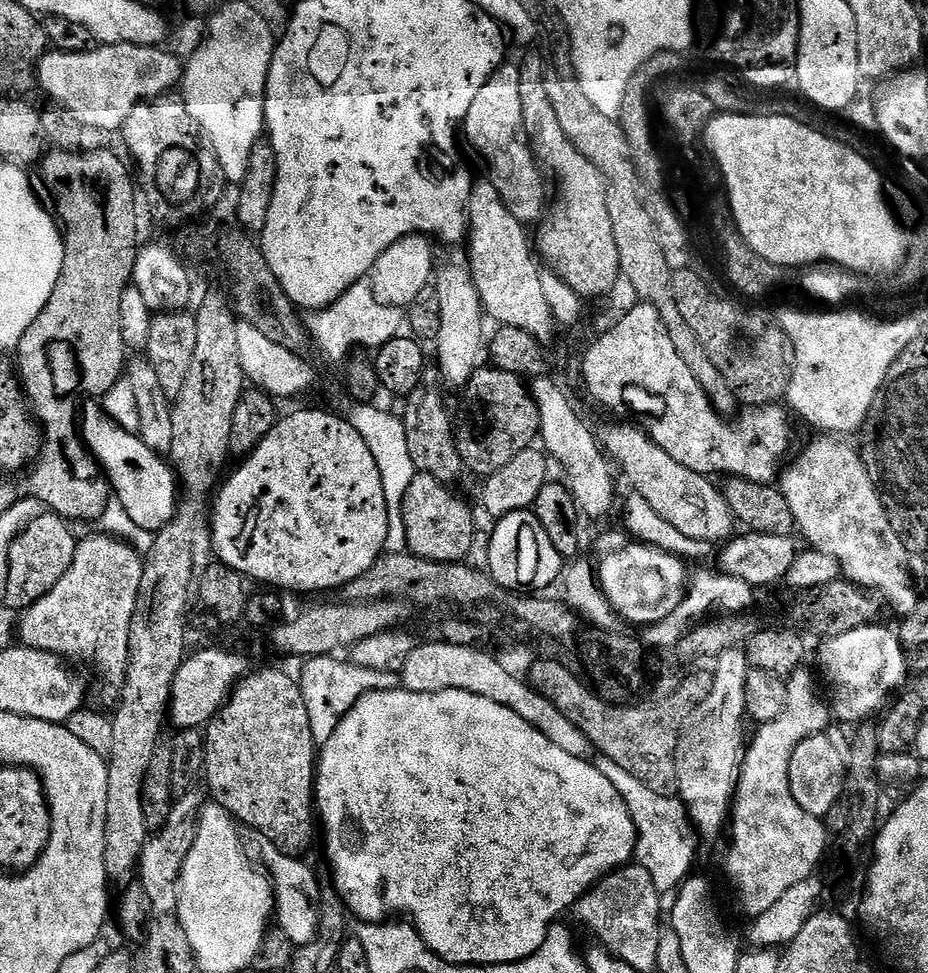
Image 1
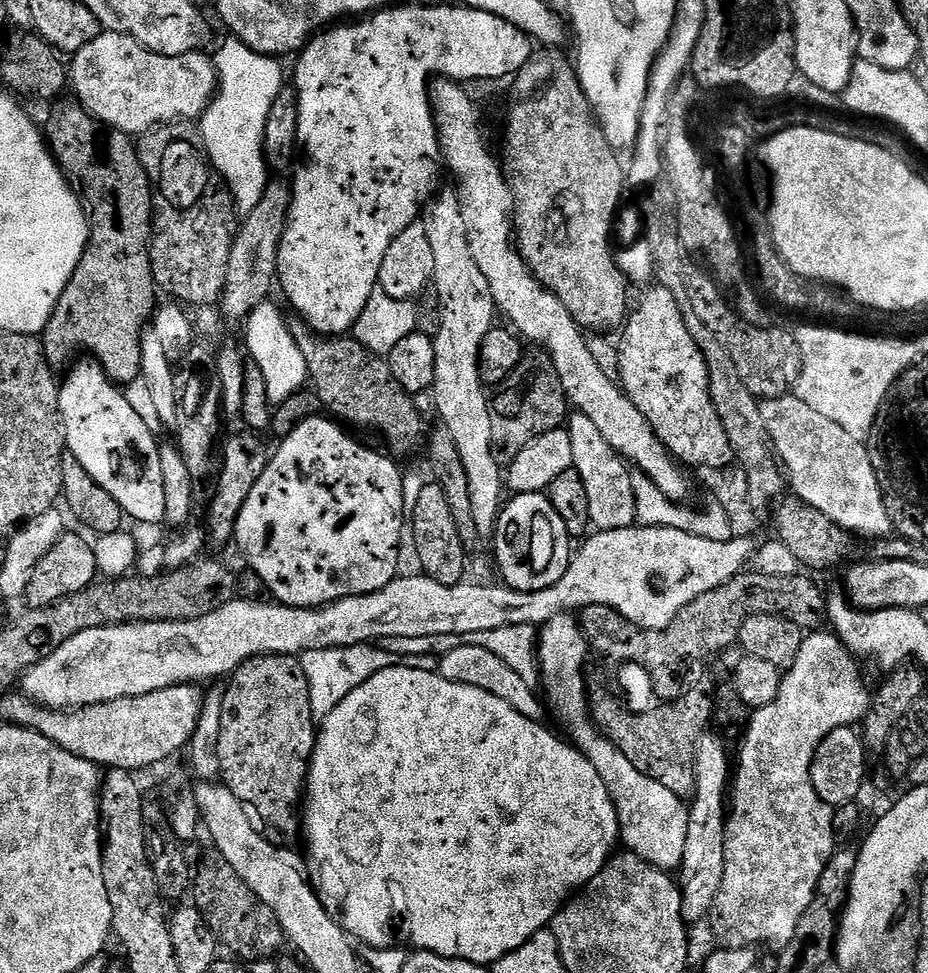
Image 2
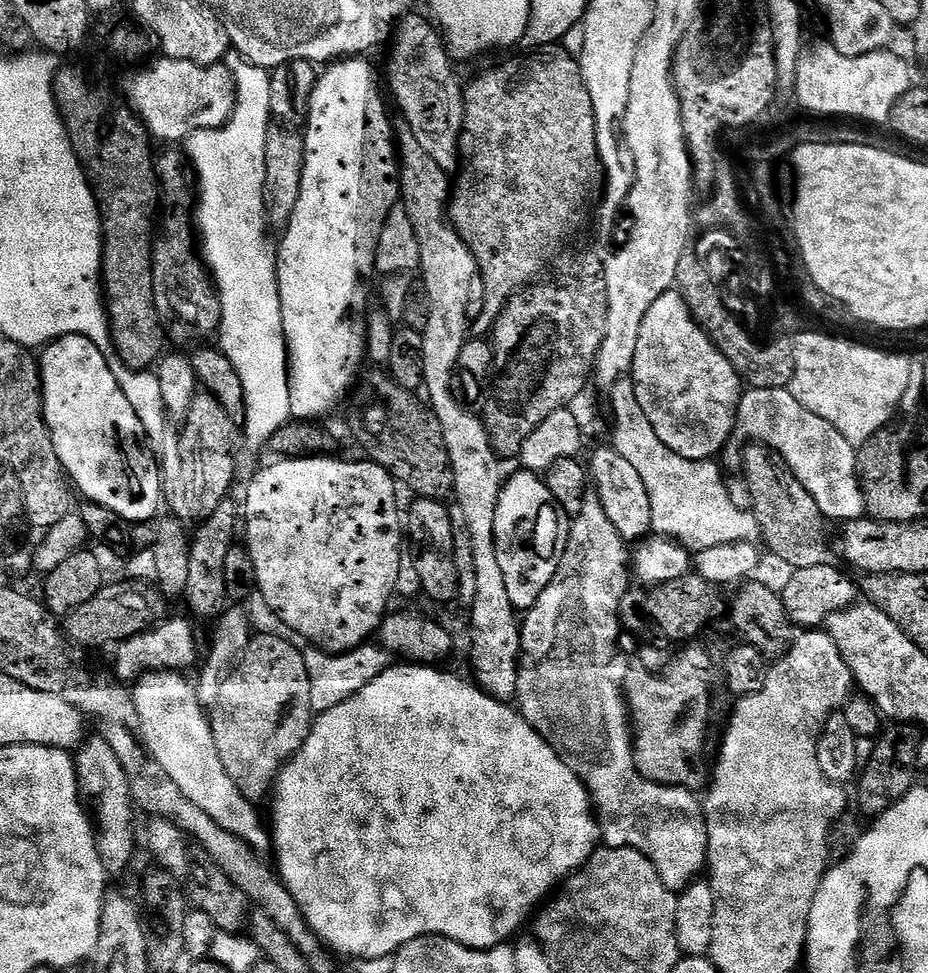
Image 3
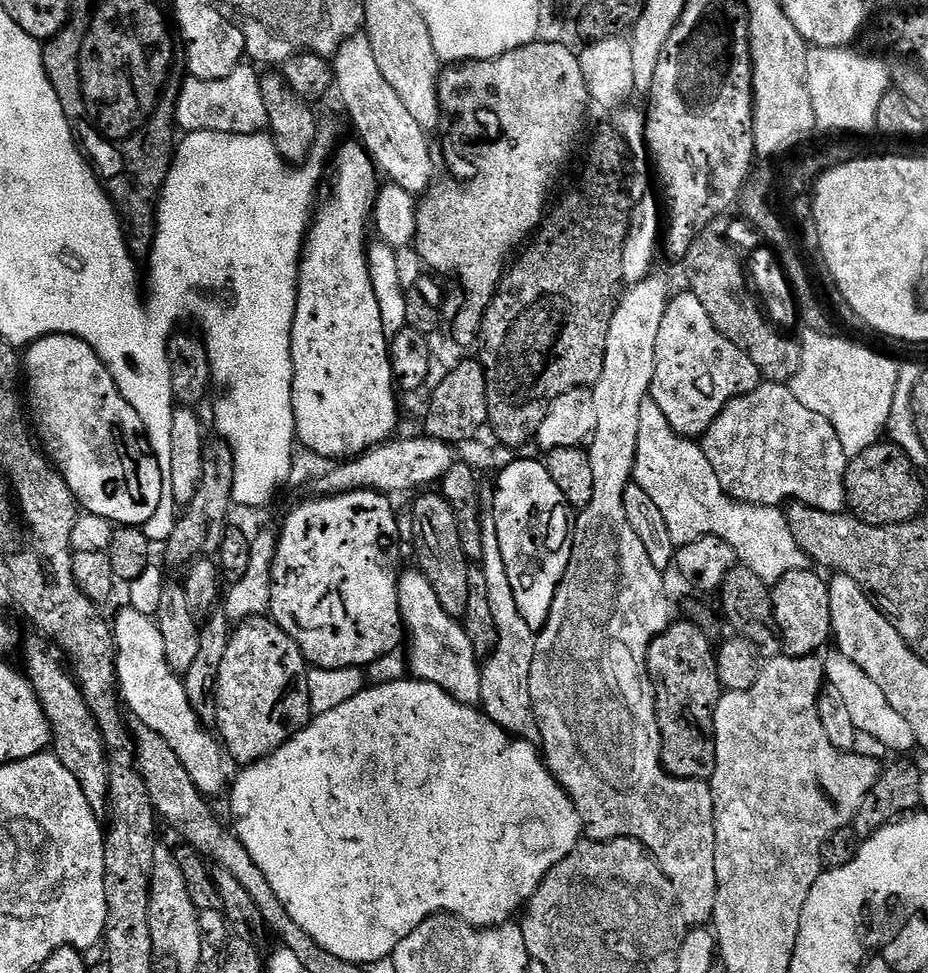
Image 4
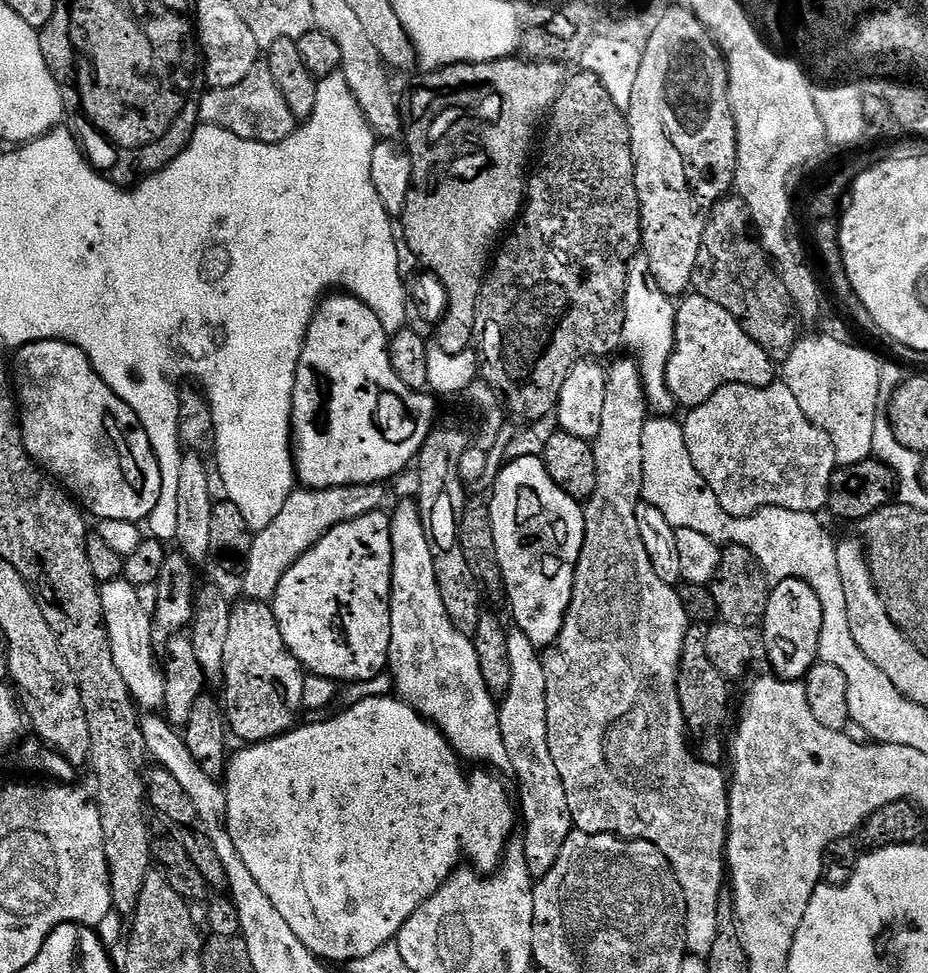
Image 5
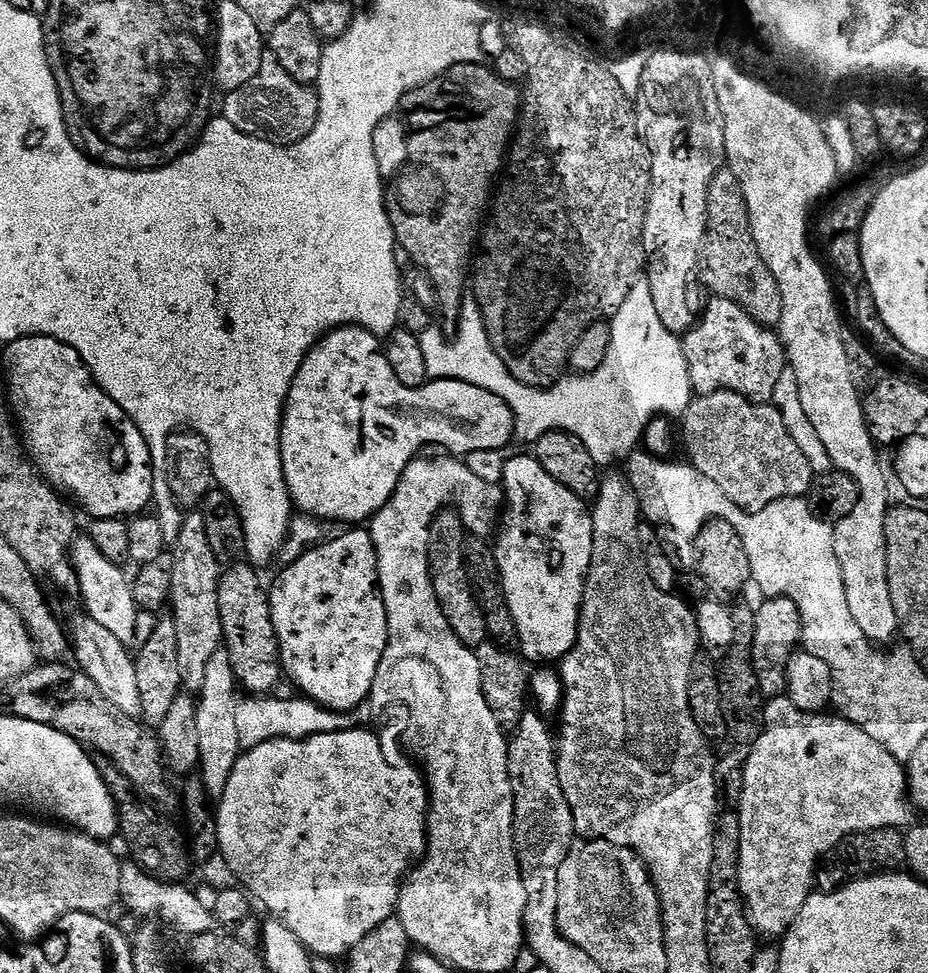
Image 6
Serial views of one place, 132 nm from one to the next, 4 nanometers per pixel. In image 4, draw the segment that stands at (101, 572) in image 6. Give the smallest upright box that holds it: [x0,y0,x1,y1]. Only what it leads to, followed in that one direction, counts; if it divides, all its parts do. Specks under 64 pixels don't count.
[114,606,225,798]

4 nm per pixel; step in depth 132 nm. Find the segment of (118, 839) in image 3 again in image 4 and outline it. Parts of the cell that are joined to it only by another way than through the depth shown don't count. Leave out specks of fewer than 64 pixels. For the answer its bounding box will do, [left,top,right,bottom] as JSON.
[23,635,108,814]

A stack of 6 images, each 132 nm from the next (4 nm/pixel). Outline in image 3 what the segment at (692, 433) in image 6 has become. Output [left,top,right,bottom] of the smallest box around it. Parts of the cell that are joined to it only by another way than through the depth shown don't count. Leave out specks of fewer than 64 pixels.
[738,388,865,522]

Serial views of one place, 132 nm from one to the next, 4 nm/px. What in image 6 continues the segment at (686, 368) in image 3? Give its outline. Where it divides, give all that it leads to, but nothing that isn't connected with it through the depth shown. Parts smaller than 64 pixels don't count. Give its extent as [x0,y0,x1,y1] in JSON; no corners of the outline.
[682,299,786,402]

